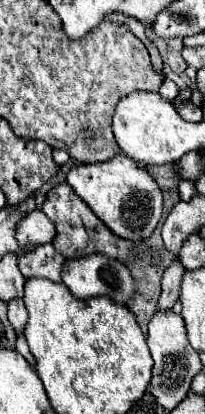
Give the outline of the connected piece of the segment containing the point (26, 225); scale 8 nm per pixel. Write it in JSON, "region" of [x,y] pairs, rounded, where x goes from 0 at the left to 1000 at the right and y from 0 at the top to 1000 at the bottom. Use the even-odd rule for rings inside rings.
{"region":[[[166,507],[137,512],[127,527],[98,536],[88,556],[78,556],[78,580],[98,589],[224,589],[254,585],[273,570],[273,551],[263,541],[224,527],[224,517],[205,507]]]}

